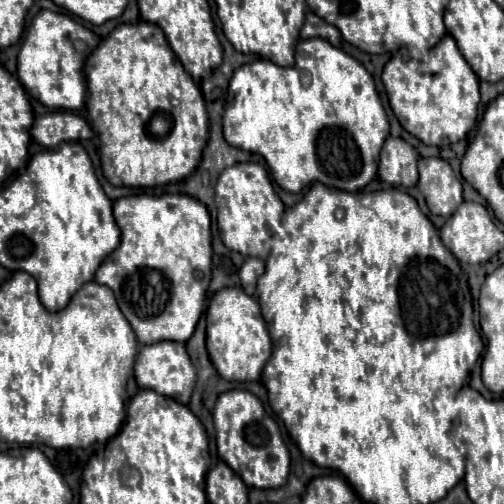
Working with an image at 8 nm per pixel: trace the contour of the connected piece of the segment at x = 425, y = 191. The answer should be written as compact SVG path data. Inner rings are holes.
M420 158L418 170L418 190L426 198L430 212L438 216L452 216L462 204L462 184L454 176L450 164L442 158Z

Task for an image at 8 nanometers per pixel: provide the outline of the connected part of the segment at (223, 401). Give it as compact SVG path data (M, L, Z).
M246 390L224 392L214 408L218 456L252 488L280 488L286 484L290 454L282 442L278 424L264 412L262 402Z

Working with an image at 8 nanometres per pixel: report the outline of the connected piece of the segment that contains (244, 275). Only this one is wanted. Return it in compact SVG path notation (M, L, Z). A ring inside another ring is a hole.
M246 258L244 266L240 268L240 280L242 280L242 288L244 288L244 292L248 292L248 296L256 294L256 282L262 274L264 274L264 262L260 258Z

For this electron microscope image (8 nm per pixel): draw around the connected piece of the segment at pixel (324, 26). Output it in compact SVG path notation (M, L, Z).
M314 12L306 14L306 22L304 22L302 30L300 30L300 38L304 38L304 40L306 38L322 38L322 40L328 40L336 48L340 48L340 44L342 44L340 32L332 24L318 18Z

